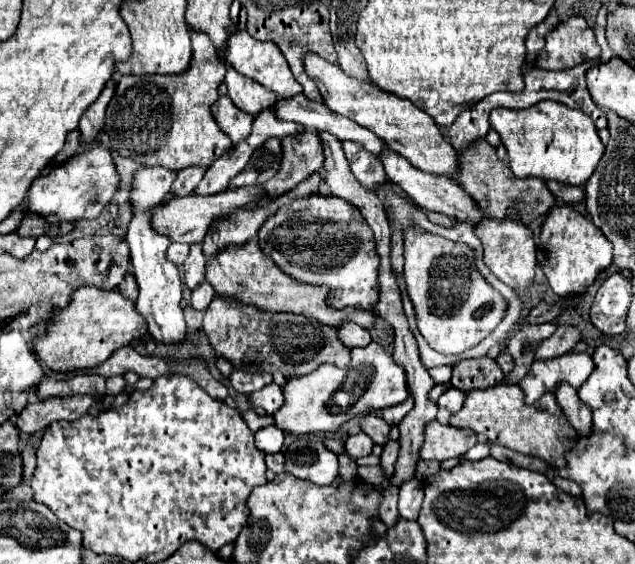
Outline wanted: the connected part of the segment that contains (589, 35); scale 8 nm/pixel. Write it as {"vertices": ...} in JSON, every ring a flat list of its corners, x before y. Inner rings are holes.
{"vertices":[[573,16,559,22,545,36,545,48,537,56,535,66,543,70,567,70,581,62,593,60,599,54,601,48,585,18]]}

